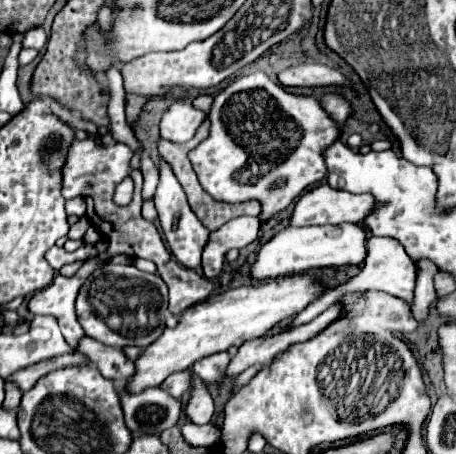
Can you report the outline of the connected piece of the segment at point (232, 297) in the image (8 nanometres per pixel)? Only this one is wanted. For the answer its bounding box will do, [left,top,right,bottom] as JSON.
[125,274,325,392]

